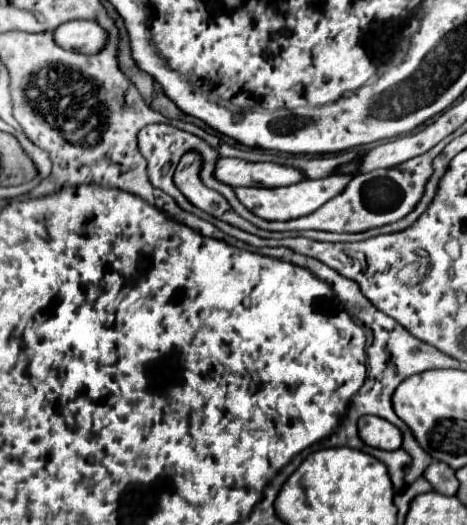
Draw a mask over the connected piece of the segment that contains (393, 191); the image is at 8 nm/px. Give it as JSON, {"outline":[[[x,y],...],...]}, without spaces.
{"outline":[[[437,144],[435,148],[427,150],[421,156],[415,156],[403,164],[397,164],[393,168],[379,168],[367,174],[357,174],[351,184],[347,184],[347,188],[343,192],[339,192],[339,196],[335,196],[335,200],[329,200],[327,204],[323,204],[323,208],[297,218],[297,220],[287,220],[287,222],[267,222],[263,220],[263,224],[267,224],[267,230],[329,230],[329,232],[363,232],[369,228],[377,228],[383,224],[391,224],[403,216],[407,216],[415,204],[419,202],[419,198],[423,196],[427,178],[431,176],[433,168],[431,162],[433,158],[445,148],[445,144]]]}

